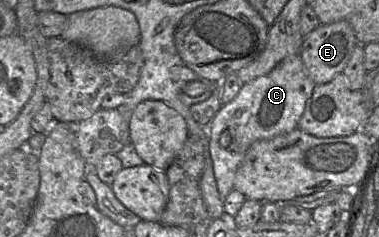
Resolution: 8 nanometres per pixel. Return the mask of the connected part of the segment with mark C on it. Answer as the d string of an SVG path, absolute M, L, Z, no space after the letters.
M296 54L286 58L267 75L243 84L236 98L221 107L209 125L209 153L222 201L234 190L236 172L253 143L289 133L298 127L315 85L300 54Z

